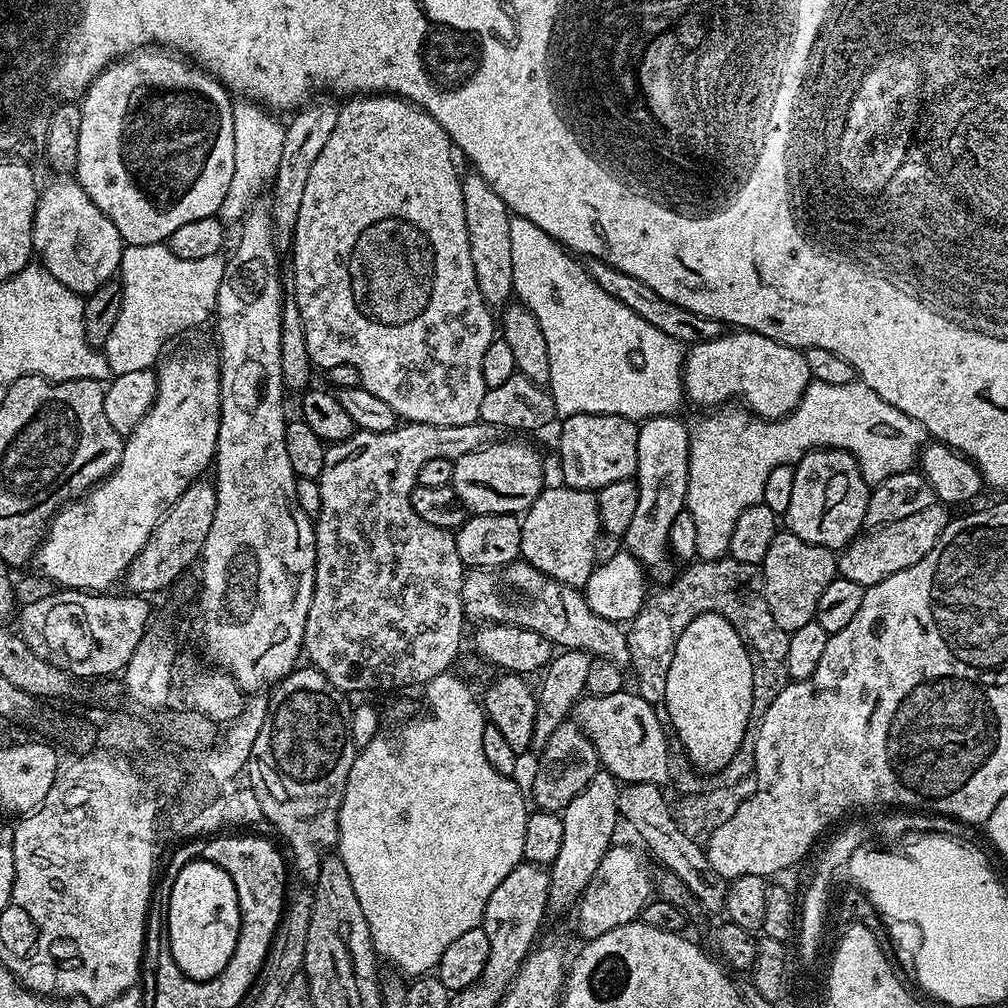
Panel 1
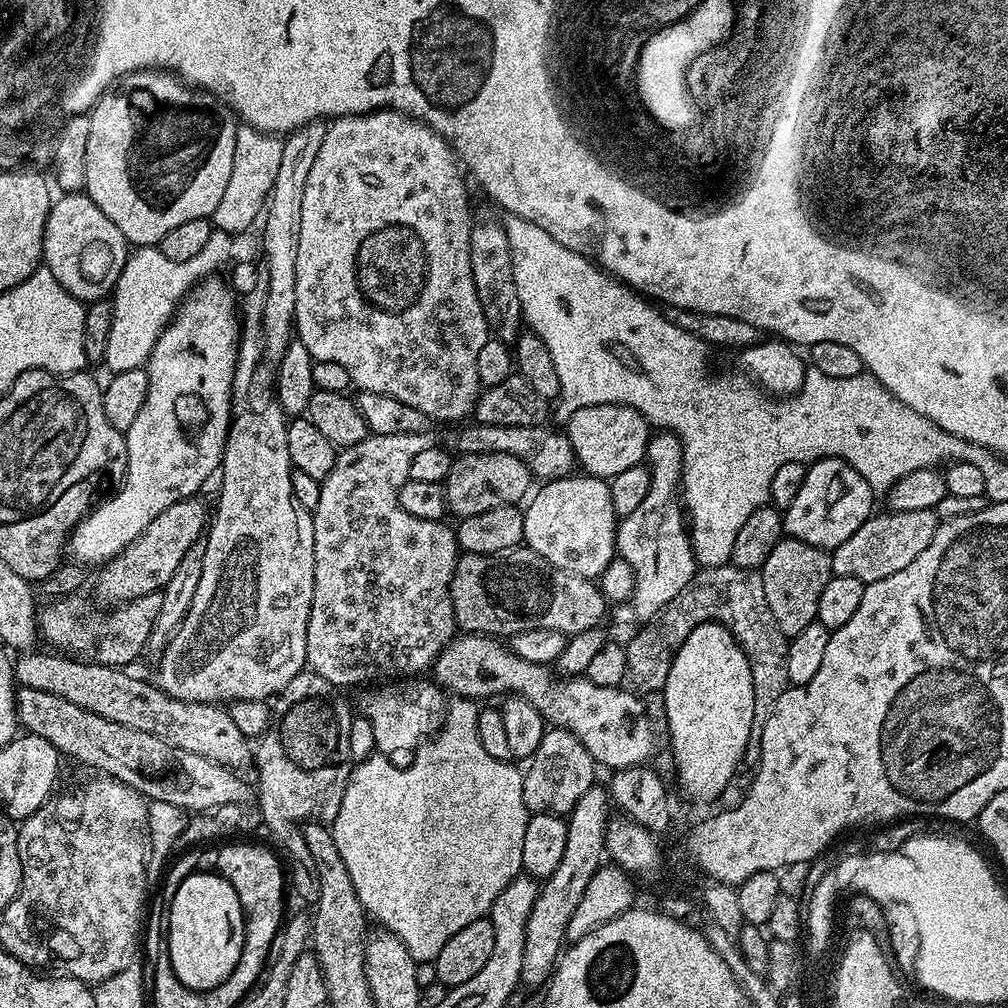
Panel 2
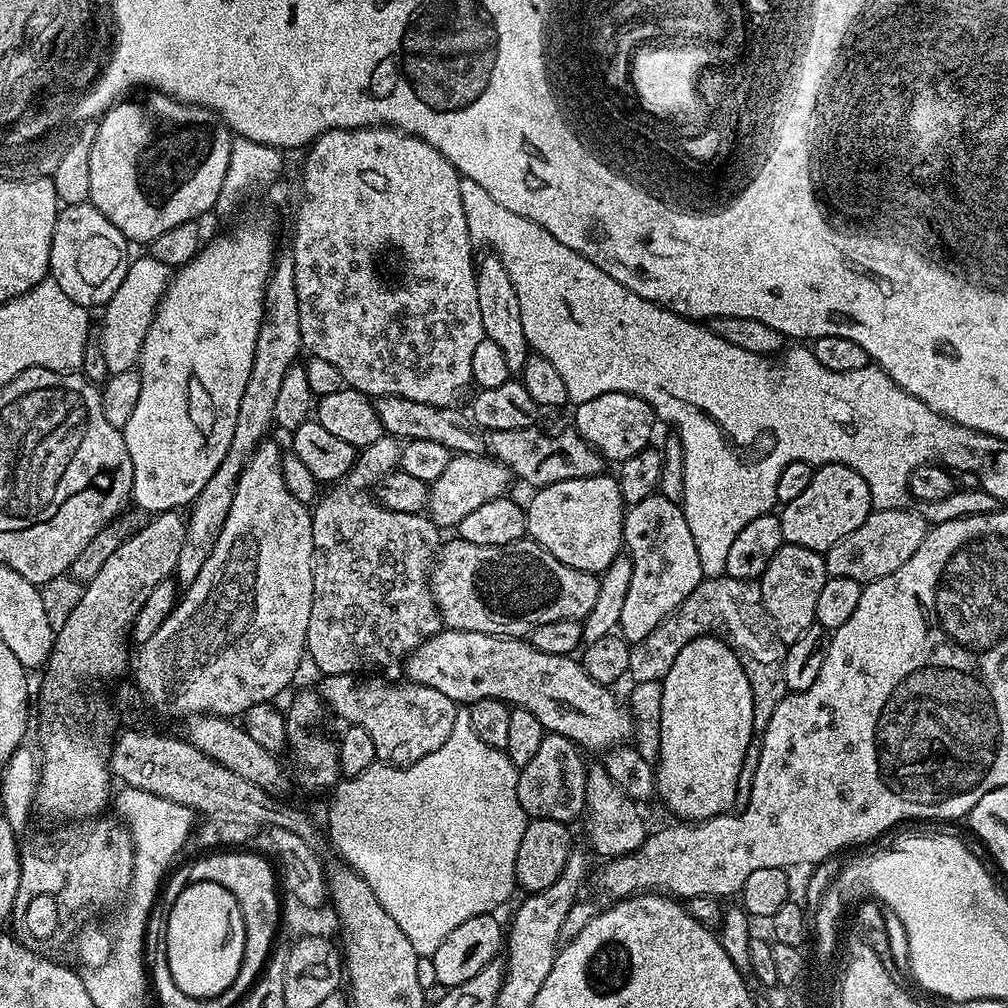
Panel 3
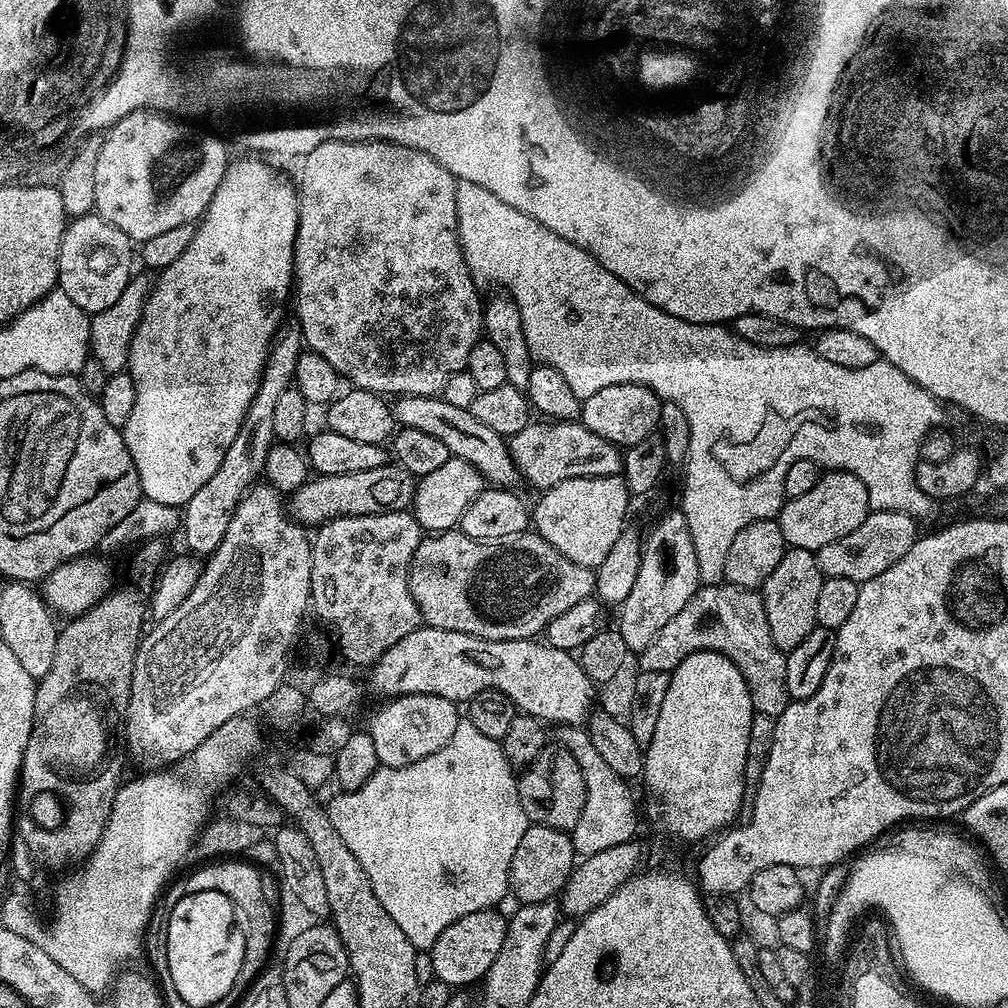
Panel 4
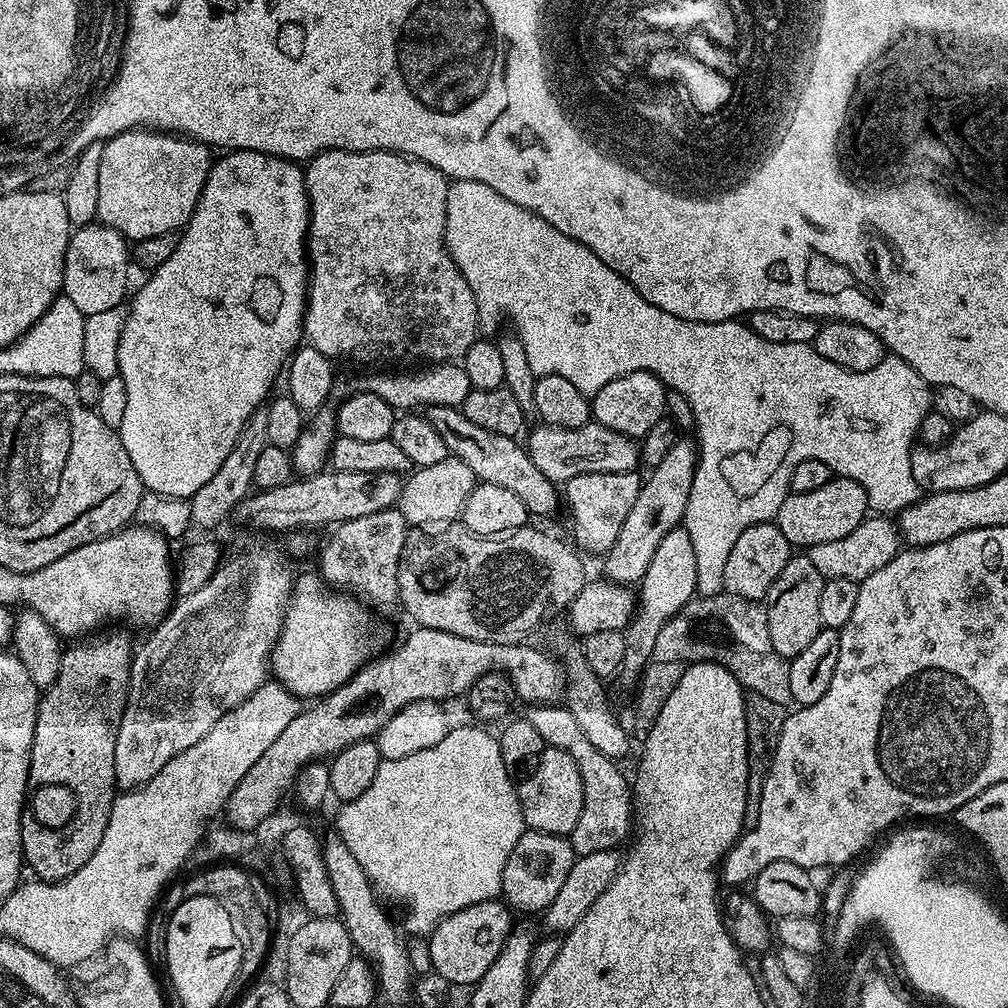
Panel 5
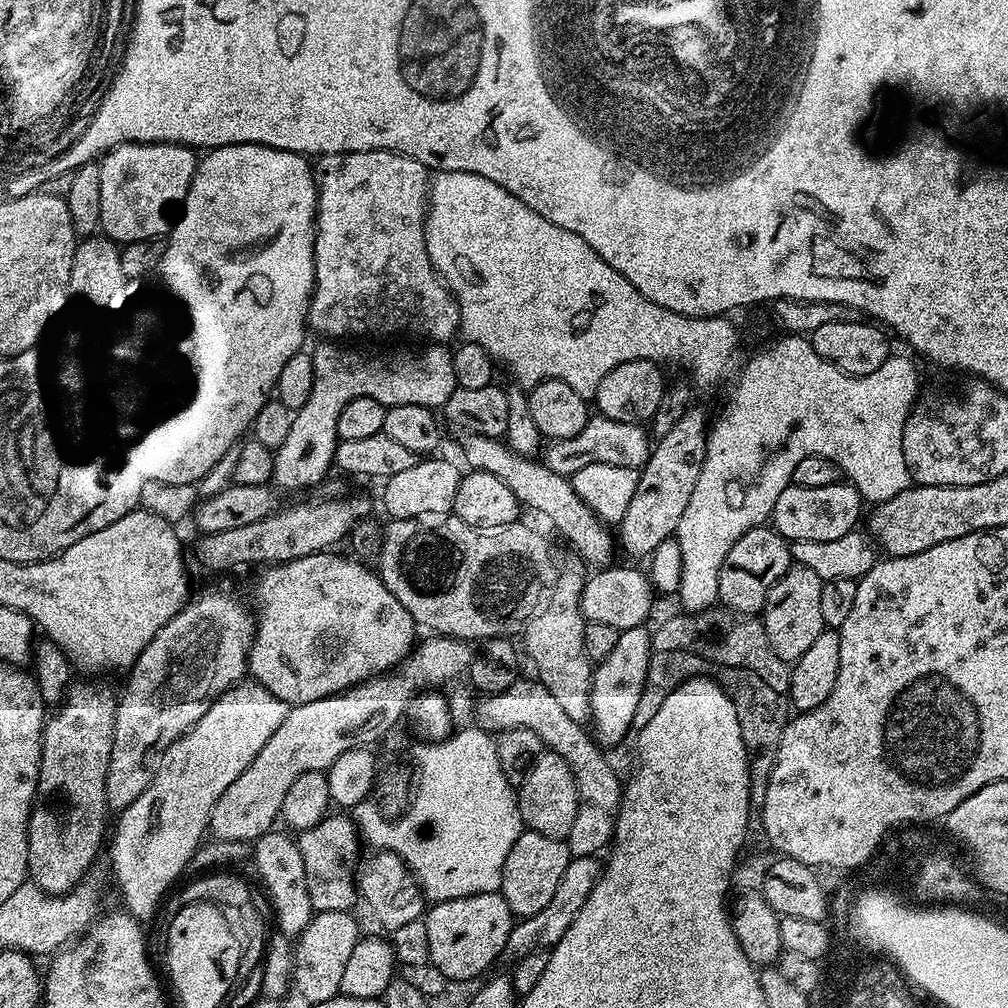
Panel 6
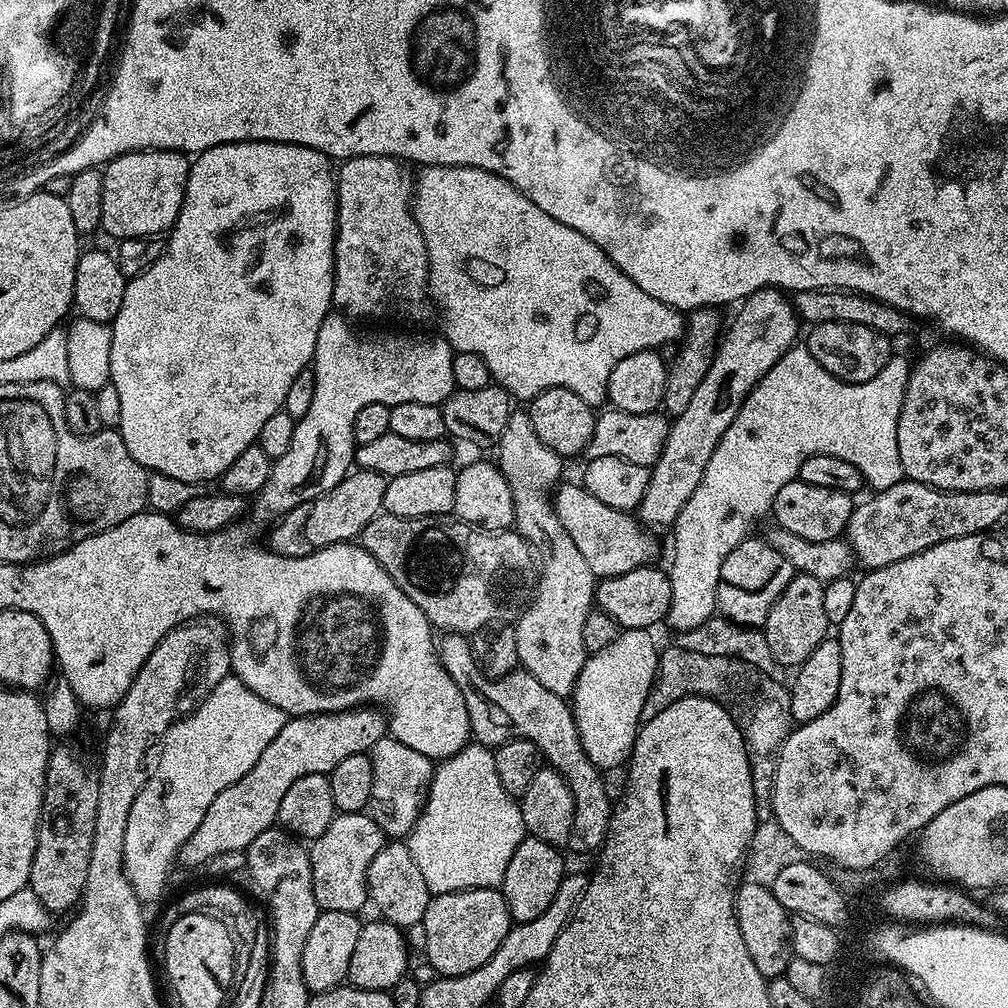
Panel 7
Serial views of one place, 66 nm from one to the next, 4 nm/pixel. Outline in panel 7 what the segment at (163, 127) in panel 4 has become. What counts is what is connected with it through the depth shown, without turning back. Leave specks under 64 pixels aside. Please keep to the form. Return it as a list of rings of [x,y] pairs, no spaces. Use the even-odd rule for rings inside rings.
[[[127,152],[103,165],[101,229],[117,241],[160,236],[175,224],[182,210],[190,160],[182,152]]]

